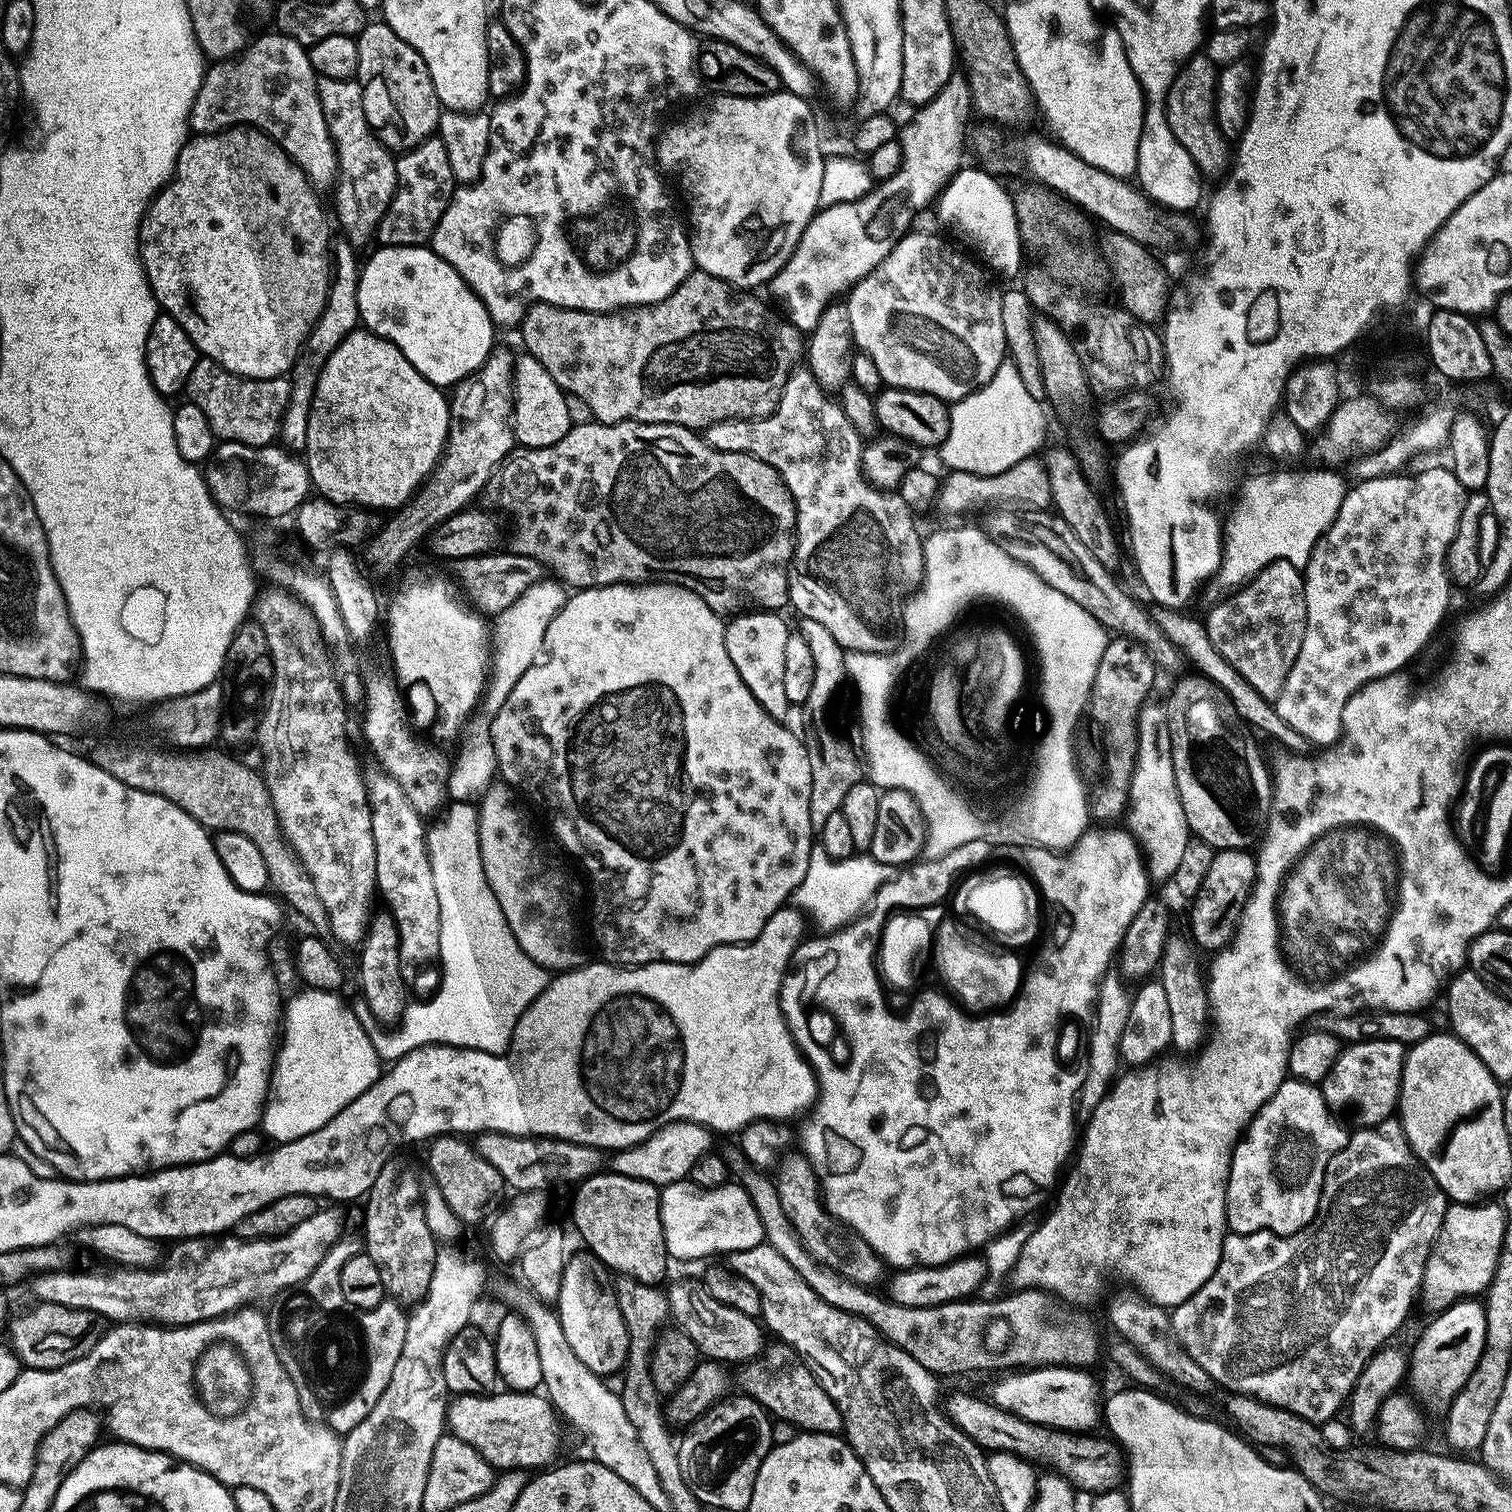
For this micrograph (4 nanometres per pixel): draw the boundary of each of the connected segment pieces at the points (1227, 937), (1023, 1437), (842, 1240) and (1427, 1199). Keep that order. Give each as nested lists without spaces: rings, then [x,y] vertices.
[[[1225,848],[1216,852],[1214,862],[1210,862],[1210,870],[1191,901],[1192,932],[1191,939],[1197,949],[1212,948],[1219,950],[1231,941],[1237,924],[1240,922],[1240,911],[1248,900],[1252,883],[1256,880],[1256,861],[1253,853],[1238,848]]]
[[[956,1392],[949,1398],[948,1408],[946,1407],[948,1419],[959,1426],[980,1448],[993,1453],[1011,1452],[1036,1466],[1045,1464],[1048,1467],[1045,1469],[1061,1476],[1081,1493],[1110,1492],[1119,1485],[1116,1484],[1119,1480],[1121,1483],[1125,1479],[1125,1453],[1107,1435],[1092,1436],[1096,1434],[1077,1434],[1059,1428],[1048,1428],[1044,1424],[1023,1420],[1012,1412],[1004,1412],[998,1405],[984,1400],[979,1400],[968,1392]]]
[[[799,1151],[796,1152],[790,1153],[789,1156],[782,1157],[781,1155],[774,1168],[778,1202],[782,1204],[786,1218],[790,1218],[790,1226],[794,1226],[802,1246],[806,1250],[810,1250],[810,1254],[814,1254],[814,1258],[819,1264],[824,1264],[830,1270],[837,1272],[839,1276],[844,1276],[855,1284],[875,1285],[875,1280],[886,1271],[884,1261],[858,1233],[841,1224],[824,1207],[821,1203],[822,1193],[816,1178],[816,1171],[809,1164],[807,1156]]]
[[[1374,1127],[1353,1131],[1349,1135],[1346,1146],[1338,1150],[1334,1158],[1330,1158],[1324,1171],[1320,1205],[1312,1223],[1306,1225],[1301,1232],[1295,1232],[1289,1236],[1275,1236],[1272,1232],[1251,1232],[1250,1234],[1232,1232],[1225,1235],[1222,1254],[1214,1274],[1210,1274],[1206,1283],[1193,1296],[1186,1298],[1186,1302],[1177,1304],[1171,1309],[1170,1332],[1175,1343],[1183,1348],[1186,1354],[1190,1354],[1190,1358],[1194,1358],[1198,1366],[1202,1366],[1202,1370],[1208,1375],[1213,1385],[1221,1384],[1222,1387],[1229,1388],[1227,1390],[1229,1393],[1253,1396],[1255,1400],[1263,1400],[1266,1404],[1285,1408],[1319,1426],[1339,1413],[1336,1411],[1339,1410],[1340,1403],[1343,1400],[1345,1403],[1351,1397],[1352,1388],[1368,1359],[1385,1347],[1391,1341],[1388,1339],[1403,1326],[1412,1303],[1415,1300],[1417,1303],[1418,1293],[1424,1282],[1424,1267],[1428,1261],[1428,1255],[1432,1253],[1432,1244],[1440,1232],[1450,1201],[1438,1186],[1438,1182],[1429,1174],[1424,1161],[1412,1153],[1412,1148],[1408,1144],[1408,1139],[1404,1137],[1403,1131],[1380,1131],[1384,1130]]]

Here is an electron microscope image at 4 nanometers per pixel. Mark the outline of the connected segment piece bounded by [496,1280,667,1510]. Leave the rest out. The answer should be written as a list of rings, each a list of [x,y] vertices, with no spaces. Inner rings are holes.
[[[502,1280],[498,1284],[496,1294],[507,1311],[522,1317],[530,1326],[534,1342],[537,1343],[538,1358],[541,1360],[541,1383],[547,1399],[566,1422],[568,1420],[588,1434],[593,1447],[593,1459],[625,1479],[657,1510],[665,1507],[667,1498],[662,1491],[660,1480],[646,1456],[646,1451],[640,1446],[634,1426],[626,1417],[620,1394],[611,1390],[601,1377],[594,1375],[588,1367],[578,1361],[566,1334],[562,1331],[559,1315],[544,1301],[538,1299],[527,1285]]]

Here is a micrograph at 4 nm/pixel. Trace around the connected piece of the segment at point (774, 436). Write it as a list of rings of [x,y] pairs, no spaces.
[[[800,366],[786,382],[775,412],[761,420],[727,420],[703,429],[710,447],[727,452],[748,452],[774,466],[796,502],[796,551],[790,565],[788,598],[805,620],[817,620],[852,654],[884,653],[880,624],[888,620],[895,593],[924,582],[924,540],[916,529],[914,513],[892,490],[873,488],[860,465],[862,437],[850,426],[843,408],[809,372]]]

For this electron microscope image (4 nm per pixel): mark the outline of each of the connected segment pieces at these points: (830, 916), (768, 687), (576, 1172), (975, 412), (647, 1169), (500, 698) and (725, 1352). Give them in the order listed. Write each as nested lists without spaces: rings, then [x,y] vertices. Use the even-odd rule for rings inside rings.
[[[816,846],[810,854],[810,866],[806,866],[806,878],[802,878],[795,890],[794,904],[809,921],[812,919],[820,927],[821,933],[835,932],[861,915],[871,905],[876,891],[893,875],[893,865],[878,862],[870,854],[853,854],[845,860],[831,860],[826,850]]]
[[[757,610],[752,613],[741,613],[733,617],[726,625],[724,637],[726,638],[726,650],[730,660],[738,670],[745,686],[755,696],[755,700],[771,717],[779,721],[785,721],[790,711],[790,705],[783,685],[783,667],[786,666],[786,638],[790,635],[790,628],[780,617],[779,613],[772,610]]]
[[[481,1132],[475,1137],[474,1147],[479,1156],[486,1158],[486,1162],[490,1162],[490,1166],[494,1166],[498,1174],[502,1174],[505,1185],[509,1189],[514,1188],[512,1190],[517,1193],[545,1189],[546,1184],[556,1179],[573,1180],[573,1182],[586,1180],[589,1176],[597,1175],[602,1168],[601,1149],[592,1148],[589,1144],[575,1144],[569,1140],[554,1140],[550,1136],[511,1136],[501,1132]]]
[[[1005,358],[986,386],[951,405],[950,434],[938,448],[945,469],[968,472],[971,476],[993,476],[1010,470],[1010,466],[1027,456],[1036,456],[1039,448],[1045,447],[1044,435],[1048,432],[1045,405],[1040,403],[1037,396],[1026,390],[1014,361]]]
[[[676,1120],[660,1128],[640,1144],[617,1151],[610,1166],[614,1172],[624,1177],[638,1178],[661,1188],[687,1177],[690,1166],[711,1149],[710,1138],[711,1131],[703,1125]]]
[[[545,578],[530,585],[514,602],[510,602],[510,606],[506,606],[506,610],[494,617],[493,624],[496,625],[491,625],[490,628],[490,675],[482,693],[484,712],[475,713],[478,739],[489,739],[493,716],[498,714],[498,710],[502,710],[502,702],[510,698],[510,690],[514,690],[518,678],[522,678],[522,674],[526,674],[526,670],[537,663],[538,657],[544,652],[546,630],[554,614],[562,610],[565,599],[565,585],[555,579]]]
[[[699,1279],[680,1280],[666,1288],[666,1295],[671,1319],[676,1319],[675,1327],[692,1339],[701,1357],[717,1362],[747,1362],[761,1353],[766,1342],[761,1325],[753,1317],[718,1302],[718,1298],[710,1295]]]

